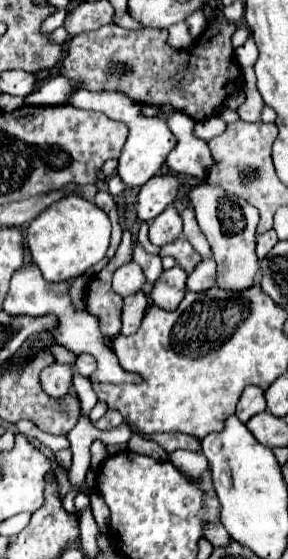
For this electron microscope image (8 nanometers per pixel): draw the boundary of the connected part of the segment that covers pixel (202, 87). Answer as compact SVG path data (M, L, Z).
M219 16L217 22L211 22L203 36L199 36L197 46L175 52L167 46L167 30L125 30L117 24L109 24L71 38L61 74L77 80L85 90L121 90L135 102L171 104L193 120L205 120L217 114L225 98L241 90L243 84L241 70L233 62L231 36L235 28L235 24Z

